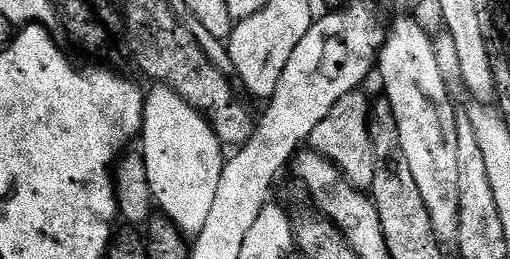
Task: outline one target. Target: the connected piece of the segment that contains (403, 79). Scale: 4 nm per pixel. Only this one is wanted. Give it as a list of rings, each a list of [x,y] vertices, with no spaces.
[[[399,16],[386,29],[377,53],[377,68],[383,79],[382,95],[389,102],[397,126],[400,150],[409,162],[409,174],[417,182],[421,202],[425,202],[431,229],[443,242],[454,241],[459,221],[457,186],[457,110],[451,106],[448,84],[437,66],[432,37],[411,16]]]

